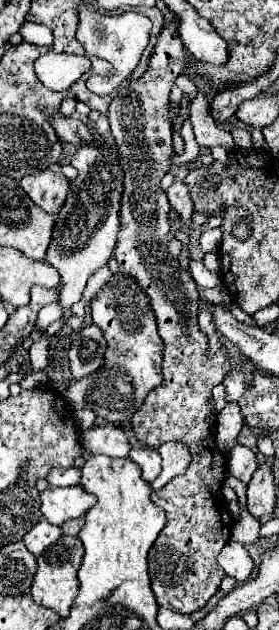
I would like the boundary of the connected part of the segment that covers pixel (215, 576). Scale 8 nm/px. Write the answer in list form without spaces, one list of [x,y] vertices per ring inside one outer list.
[[[175,18],[171,20],[171,24],[167,24],[163,28],[163,32],[159,34],[159,42],[153,48],[147,72],[139,80],[117,90],[115,98],[109,104],[107,120],[111,124],[111,134],[115,138],[117,150],[121,154],[123,170],[125,170],[125,190],[123,190],[123,200],[121,200],[123,232],[119,236],[119,244],[115,246],[115,258],[119,262],[121,272],[127,274],[129,278],[133,278],[135,284],[139,284],[143,288],[145,296],[149,298],[149,304],[157,318],[159,336],[165,342],[163,368],[161,368],[163,382],[147,394],[143,406],[133,414],[131,428],[135,430],[139,442],[145,446],[159,448],[159,444],[163,444],[167,440],[181,440],[189,446],[191,456],[193,456],[193,460],[183,476],[173,478],[169,484],[165,484],[161,490],[155,490],[151,496],[151,500],[167,512],[167,524],[161,530],[161,534],[157,536],[155,544],[151,546],[149,558],[147,558],[151,590],[153,590],[159,606],[173,608],[181,614],[193,614],[193,612],[201,610],[207,604],[207,600],[219,590],[219,582],[225,574],[221,568],[217,568],[215,556],[217,556],[217,552],[221,552],[221,548],[231,538],[231,528],[233,528],[235,520],[229,514],[227,500],[223,500],[223,494],[221,494],[221,486],[225,480],[225,456],[215,446],[215,432],[207,420],[207,416],[211,414],[211,408],[207,406],[207,400],[211,398],[211,388],[215,384],[221,384],[221,380],[227,372],[229,356],[227,356],[225,348],[221,348],[211,360],[205,358],[207,336],[203,332],[199,332],[199,328],[197,328],[197,304],[199,304],[197,286],[195,286],[193,278],[179,268],[179,262],[173,260],[167,252],[167,234],[169,234],[167,218],[169,218],[171,206],[167,202],[165,192],[161,190],[161,178],[167,174],[167,170],[171,166],[169,154],[173,152],[167,102],[169,102],[169,92],[171,92],[171,86],[175,84],[175,78],[185,70],[185,64],[187,64],[185,44],[183,44],[177,28],[179,28],[179,20],[175,20]]]

